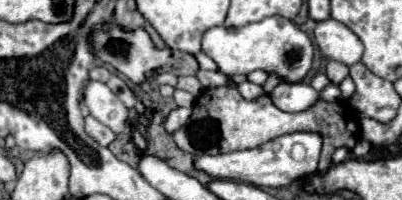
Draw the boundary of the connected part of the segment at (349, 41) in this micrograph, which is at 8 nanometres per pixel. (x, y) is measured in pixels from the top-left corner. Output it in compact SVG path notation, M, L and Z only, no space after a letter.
M333 18L317 24L315 40L327 58L333 58L347 66L353 66L361 60L363 42L345 24L341 24Z

